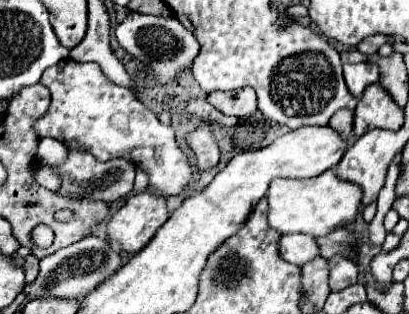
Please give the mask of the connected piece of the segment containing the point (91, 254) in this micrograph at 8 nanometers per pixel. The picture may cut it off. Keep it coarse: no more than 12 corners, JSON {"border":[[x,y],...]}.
{"border":[[88,236],[40,260],[30,298],[82,298],[122,266]]}

